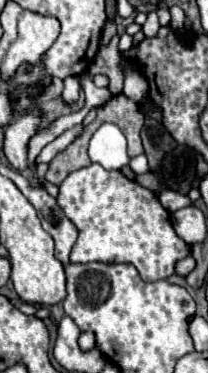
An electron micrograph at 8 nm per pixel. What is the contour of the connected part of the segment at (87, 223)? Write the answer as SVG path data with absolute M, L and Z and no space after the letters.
M92 164L72 172L60 186L58 204L80 232L70 264L130 262L142 280L150 282L172 276L176 262L190 254L190 244L174 232L170 214L154 192L128 180L118 170L108 172L100 164Z

